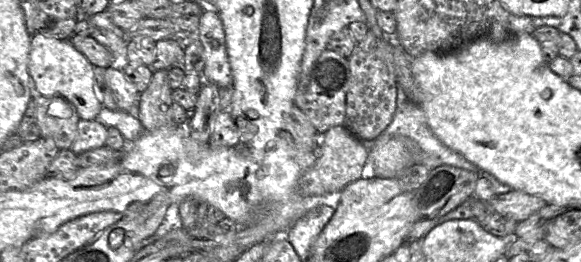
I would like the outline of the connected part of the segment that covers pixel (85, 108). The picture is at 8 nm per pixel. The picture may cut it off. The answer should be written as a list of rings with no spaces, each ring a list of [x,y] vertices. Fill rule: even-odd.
[[[35,33],[31,38],[28,70],[35,89],[43,97],[66,99],[82,120],[96,120],[103,105],[95,87],[94,66],[70,41]]]

